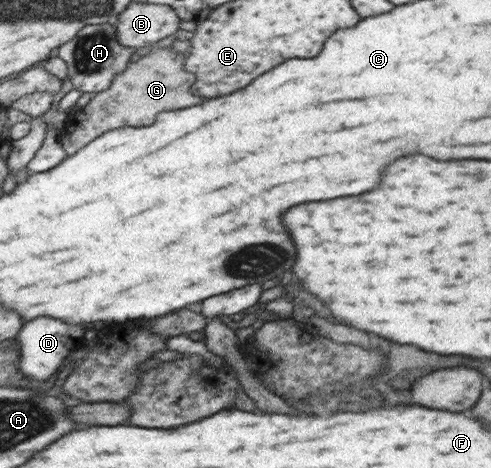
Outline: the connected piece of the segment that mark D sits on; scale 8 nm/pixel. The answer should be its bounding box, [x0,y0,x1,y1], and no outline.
[16,317,83,380]

